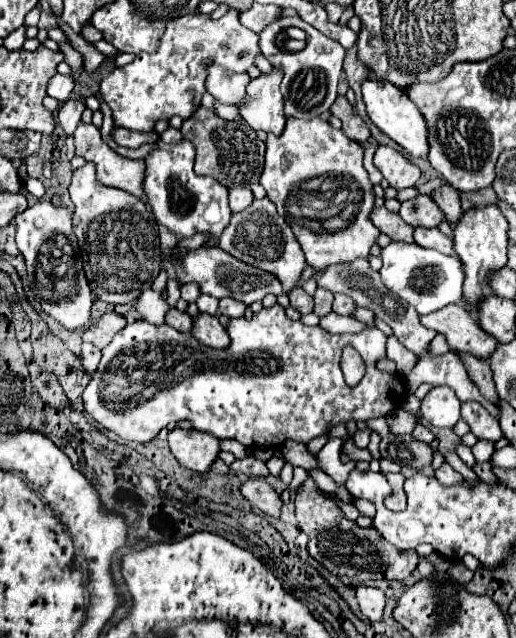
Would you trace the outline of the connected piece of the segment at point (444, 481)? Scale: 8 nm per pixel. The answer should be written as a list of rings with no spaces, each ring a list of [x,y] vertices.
[[[443,463],[437,471],[435,471],[435,477],[441,485],[455,485],[455,483],[461,483],[463,477],[449,465],[449,463]]]

